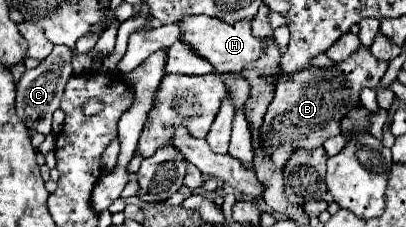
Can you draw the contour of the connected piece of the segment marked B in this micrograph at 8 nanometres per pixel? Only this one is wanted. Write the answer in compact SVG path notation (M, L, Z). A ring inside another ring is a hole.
M360 47L350 59L334 65L332 69L316 69L308 67L300 71L292 81L280 83L274 95L274 103L270 103L270 111L266 111L266 119L262 121L262 151L270 157L276 169L284 169L288 157L296 149L316 149L326 139L340 133L340 119L348 113L348 109L360 103L362 87L378 87L378 81L386 73L388 63L374 59L374 55Z

